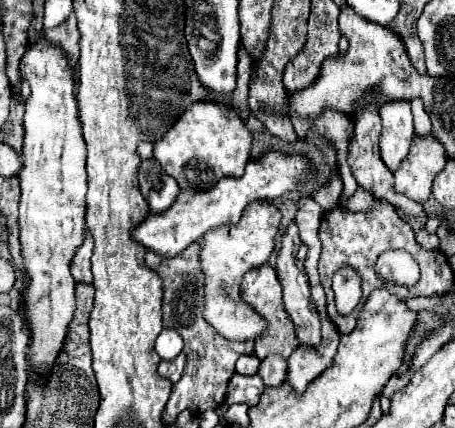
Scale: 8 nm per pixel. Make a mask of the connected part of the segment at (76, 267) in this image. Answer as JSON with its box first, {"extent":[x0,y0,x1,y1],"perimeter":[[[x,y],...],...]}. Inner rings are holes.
{"extent":[71,234,93,284],"perimeter":[[[87,234],[83,246],[77,250],[71,264],[73,278],[81,284],[91,284],[91,248],[93,248],[93,238]]]}

